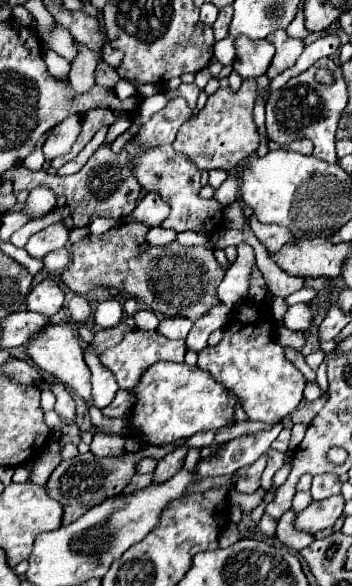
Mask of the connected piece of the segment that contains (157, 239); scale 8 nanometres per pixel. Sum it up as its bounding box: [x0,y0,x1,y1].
[147,226,177,246]

